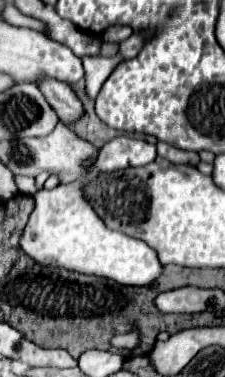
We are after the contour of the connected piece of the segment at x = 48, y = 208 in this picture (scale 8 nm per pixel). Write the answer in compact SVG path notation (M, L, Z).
M80 184L40 190L34 194L34 200L36 206L20 236L20 248L38 264L110 278L124 286L148 286L160 276L162 264L156 252L132 236L106 228L84 200Z

